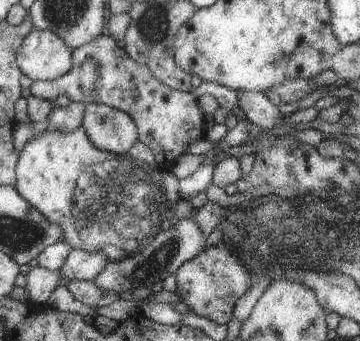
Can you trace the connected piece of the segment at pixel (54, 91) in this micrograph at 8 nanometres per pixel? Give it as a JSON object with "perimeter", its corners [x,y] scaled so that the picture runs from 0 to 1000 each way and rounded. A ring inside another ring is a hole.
{"perimeter":[[[303,97],[278,103],[275,111],[256,114],[256,123],[233,126],[233,135],[211,138],[206,150],[206,194],[189,217],[172,220],[147,238],[103,235],[83,249],[83,276],[111,293],[153,299],[167,279],[183,279],[200,299],[283,302],[333,326],[353,328],[364,349],[375,355],[386,378],[386,411],[406,419],[431,457],[431,475],[456,487],[456,472],[483,472],[494,455],[506,455],[511,437],[558,408],[561,390],[561,326],[544,302],[544,284],[531,270],[506,270],[475,261],[453,246],[419,211],[419,202],[397,188],[378,185],[364,173],[350,144],[325,132],[325,117]]]}

